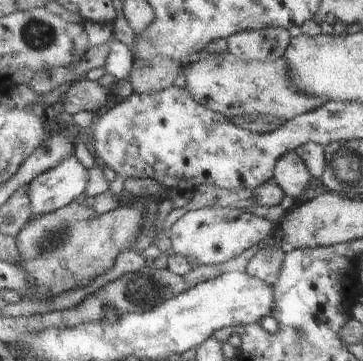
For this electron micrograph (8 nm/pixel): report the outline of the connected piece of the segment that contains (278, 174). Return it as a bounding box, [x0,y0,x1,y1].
[272,152,312,198]

